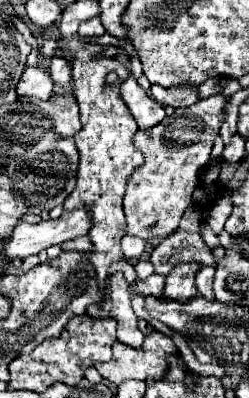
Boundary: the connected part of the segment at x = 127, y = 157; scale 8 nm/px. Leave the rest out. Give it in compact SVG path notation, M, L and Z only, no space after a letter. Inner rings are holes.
M87 45L83 51L77 51L73 63L71 63L71 69L73 69L73 95L79 103L79 111L81 111L81 131L75 133L75 145L77 145L77 151L79 151L79 169L77 169L77 185L75 189L69 193L69 197L65 199L63 207L65 211L73 211L73 209L85 209L89 215L91 215L91 229L87 233L87 237L91 239L93 243L93 251L87 251L83 253L91 265L95 265L95 273L97 273L97 281L101 287L107 285L107 277L109 277L109 267L117 261L123 259L123 253L125 253L125 259L127 261L137 261L141 257L141 253L145 251L145 241L141 237L131 237L131 235L125 235L125 215L123 215L123 193L125 193L125 185L127 185L127 179L131 177L133 169L137 165L143 165L143 155L139 149L135 149L135 145L131 143L131 137L133 133L139 129L133 115L129 113L127 105L123 103L123 99L119 97L119 83L127 77L127 69L117 63L115 59L103 59L103 57L95 57L101 53L101 47L99 45ZM109 71L117 71L121 81L117 81L117 85L105 85L105 73Z

